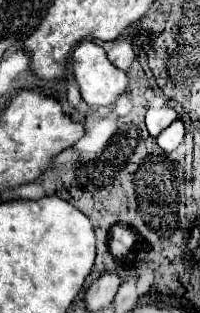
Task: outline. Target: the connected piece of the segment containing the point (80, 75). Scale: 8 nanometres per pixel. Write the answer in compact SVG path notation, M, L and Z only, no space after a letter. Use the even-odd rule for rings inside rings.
M80 41L72 53L72 71L82 99L90 107L106 107L128 87L128 75L114 67L102 45Z

